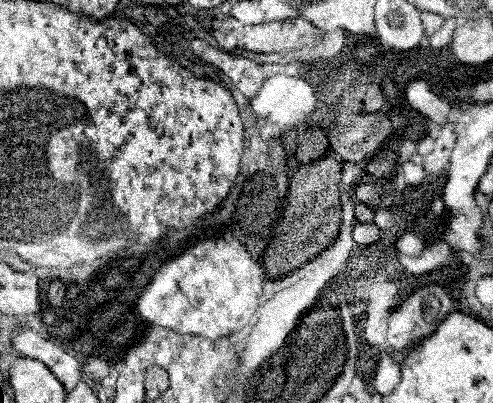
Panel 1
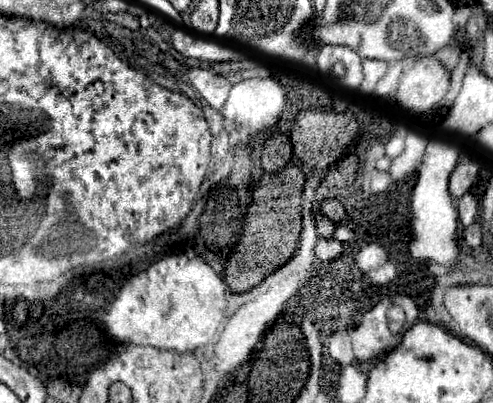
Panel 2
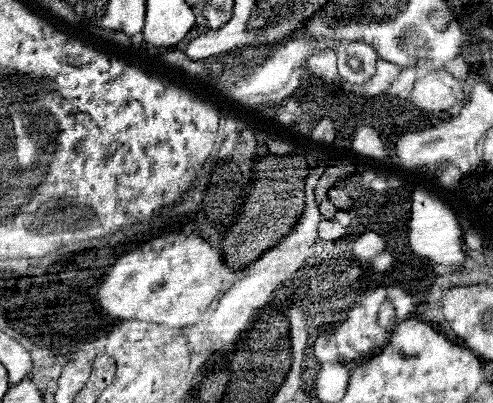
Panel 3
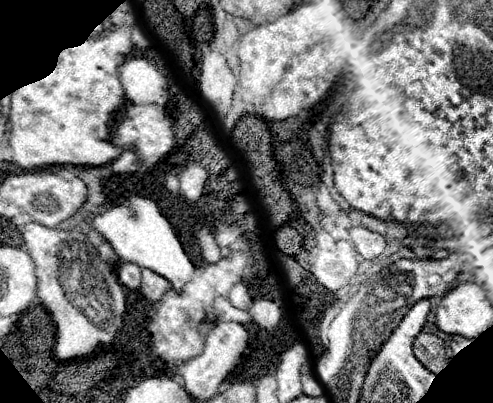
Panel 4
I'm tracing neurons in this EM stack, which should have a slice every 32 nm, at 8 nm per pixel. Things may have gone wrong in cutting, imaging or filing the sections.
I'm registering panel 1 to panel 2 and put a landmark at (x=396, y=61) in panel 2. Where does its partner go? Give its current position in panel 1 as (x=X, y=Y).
(x=452, y=17)

